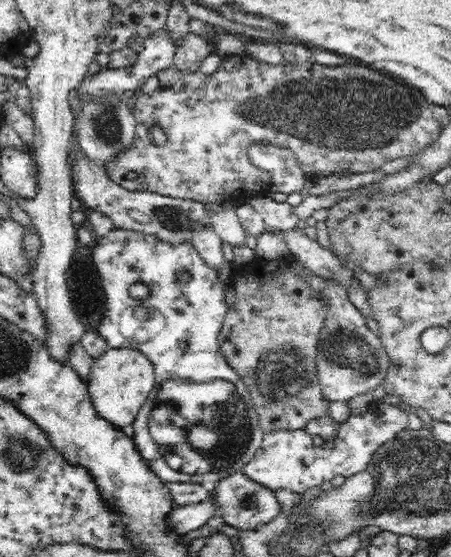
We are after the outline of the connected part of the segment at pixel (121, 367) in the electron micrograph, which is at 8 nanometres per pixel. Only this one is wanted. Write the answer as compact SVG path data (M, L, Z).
M129 348L108 349L100 358L93 360L85 378L93 409L122 430L134 424L138 411L149 404L156 388L152 363L139 350Z

